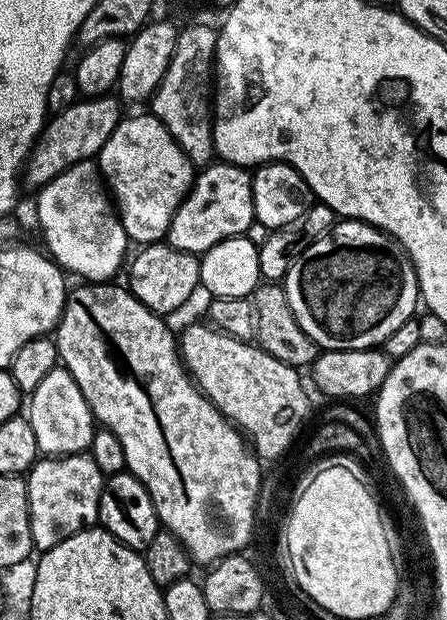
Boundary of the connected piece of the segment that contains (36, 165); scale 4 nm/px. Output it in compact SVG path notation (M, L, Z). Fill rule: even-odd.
M87 96L77 100L69 108L52 113L21 171L22 185L26 189L28 186L32 192L38 192L71 165L94 159L101 152L105 140L113 136L113 128L117 128L124 117L125 111L122 108L124 109L118 97Z

